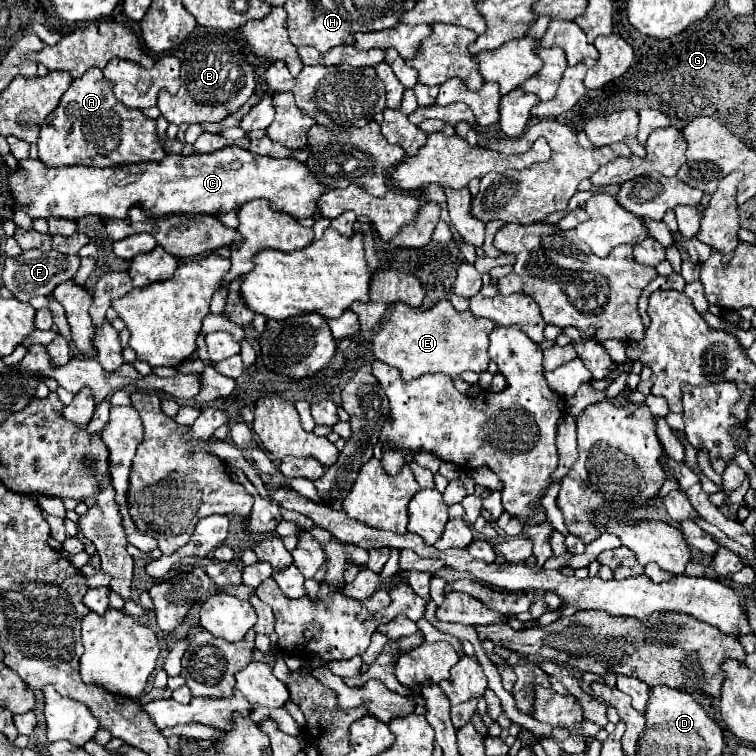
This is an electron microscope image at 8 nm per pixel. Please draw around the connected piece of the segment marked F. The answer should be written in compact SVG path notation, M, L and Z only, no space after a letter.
M26 250L16 258L6 258L4 260L4 272L2 272L2 284L12 292L12 296L20 302L28 302L32 296L48 296L52 290L60 284L66 282L74 276L74 272L80 266L80 256L66 256L56 250L42 252L42 250Z

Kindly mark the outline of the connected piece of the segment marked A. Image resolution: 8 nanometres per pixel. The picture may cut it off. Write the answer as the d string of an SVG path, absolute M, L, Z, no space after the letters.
M86 70L82 78L74 80L70 88L64 92L58 108L46 116L40 128L38 138L38 158L44 160L48 166L118 166L118 164L138 164L138 162L160 162L166 152L160 146L156 134L156 120L150 120L140 110L124 106L114 94L112 84L102 76L102 70Z

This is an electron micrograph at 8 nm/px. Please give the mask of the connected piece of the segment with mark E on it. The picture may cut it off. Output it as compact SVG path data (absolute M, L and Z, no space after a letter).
M448 300L436 302L430 310L416 310L408 304L396 302L388 308L386 320L372 338L374 358L396 368L404 382L420 378L424 374L448 374L458 376L466 370L476 374L486 372L488 356L488 334L496 324L486 318L476 318L470 310L458 312Z

